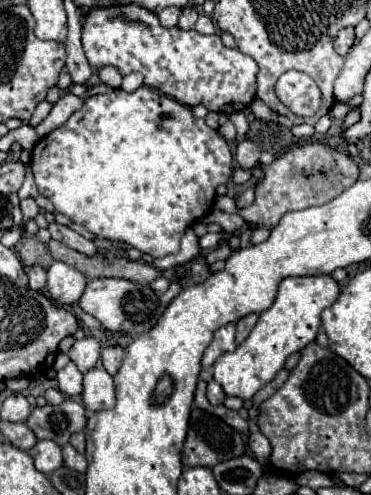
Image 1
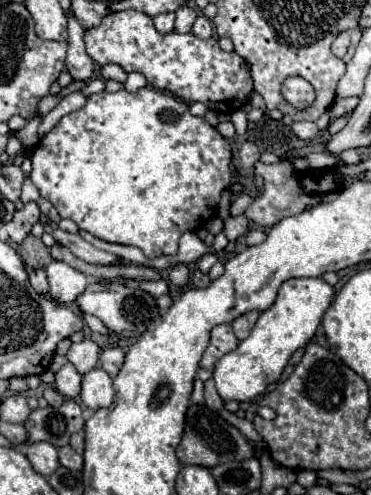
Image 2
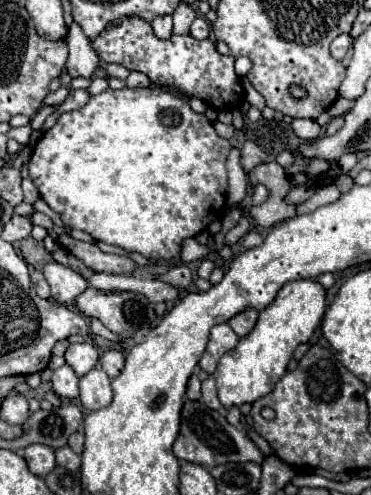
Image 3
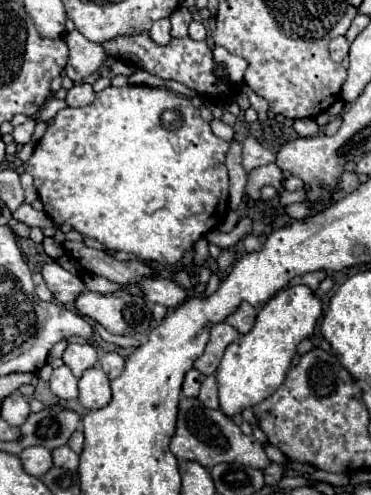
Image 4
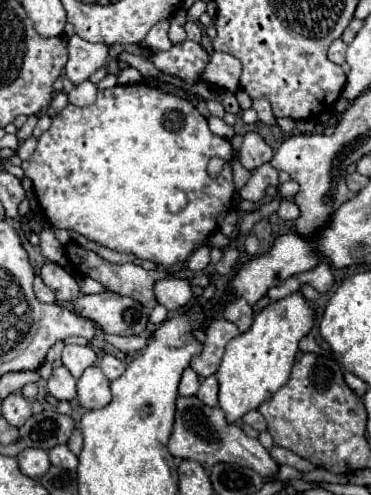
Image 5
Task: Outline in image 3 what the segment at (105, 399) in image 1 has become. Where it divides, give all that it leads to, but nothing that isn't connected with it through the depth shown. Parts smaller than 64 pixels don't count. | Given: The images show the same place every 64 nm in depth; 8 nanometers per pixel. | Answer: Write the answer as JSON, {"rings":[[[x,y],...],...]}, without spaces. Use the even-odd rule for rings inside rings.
{"rings":[[[92,368],[80,378],[80,402],[88,410],[100,410],[112,402],[110,378],[102,368]]]}

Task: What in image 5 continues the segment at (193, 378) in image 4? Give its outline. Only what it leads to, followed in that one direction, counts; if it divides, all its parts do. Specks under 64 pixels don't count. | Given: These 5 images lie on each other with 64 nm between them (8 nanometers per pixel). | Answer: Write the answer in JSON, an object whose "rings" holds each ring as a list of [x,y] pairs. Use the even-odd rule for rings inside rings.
{"rings":[[[186,368],[184,374],[182,374],[182,380],[180,380],[178,394],[180,394],[180,396],[194,396],[194,394],[198,392],[198,386],[200,386],[198,374],[196,374],[192,368]]]}

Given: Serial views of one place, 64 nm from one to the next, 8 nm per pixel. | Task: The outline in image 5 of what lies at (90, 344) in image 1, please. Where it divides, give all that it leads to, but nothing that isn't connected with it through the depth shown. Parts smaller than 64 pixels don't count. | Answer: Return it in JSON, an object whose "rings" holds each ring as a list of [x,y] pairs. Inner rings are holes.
{"rings":[[[66,346],[62,352],[62,364],[70,370],[74,378],[80,378],[82,372],[96,362],[96,352],[90,346]]]}

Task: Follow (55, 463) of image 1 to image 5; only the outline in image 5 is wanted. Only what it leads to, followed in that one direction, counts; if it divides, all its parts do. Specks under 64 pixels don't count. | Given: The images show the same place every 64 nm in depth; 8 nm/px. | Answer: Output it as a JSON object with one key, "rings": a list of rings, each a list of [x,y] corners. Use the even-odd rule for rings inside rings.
{"rings":[[[26,448],[16,458],[18,458],[18,464],[20,464],[20,470],[30,478],[40,478],[50,468],[48,452],[42,450],[42,448]]]}

